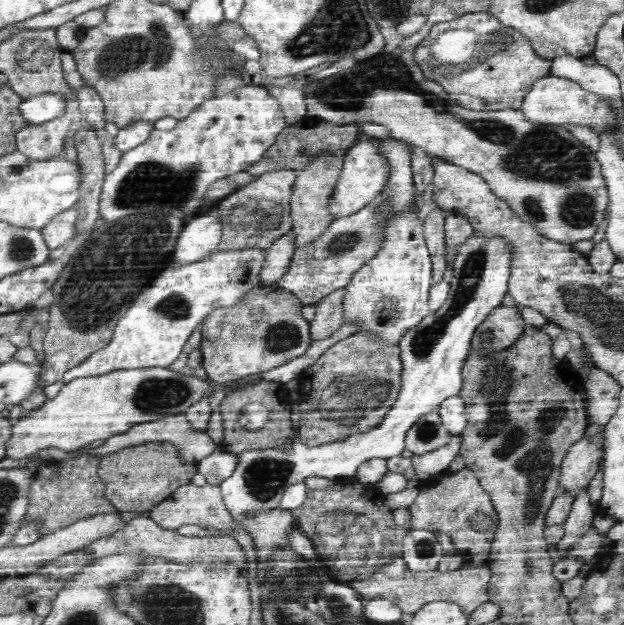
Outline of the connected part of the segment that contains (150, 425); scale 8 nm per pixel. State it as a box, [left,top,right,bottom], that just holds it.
[97,414,219,465]

